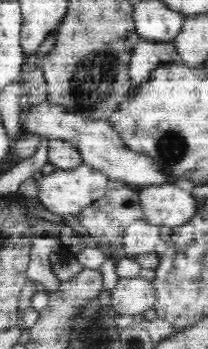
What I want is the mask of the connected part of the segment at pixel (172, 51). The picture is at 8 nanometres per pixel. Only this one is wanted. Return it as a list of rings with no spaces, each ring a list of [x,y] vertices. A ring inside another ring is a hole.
[[[140,38],[133,49],[129,68],[132,87],[143,84],[155,67],[181,62],[181,56],[177,53],[173,42],[159,43]]]

